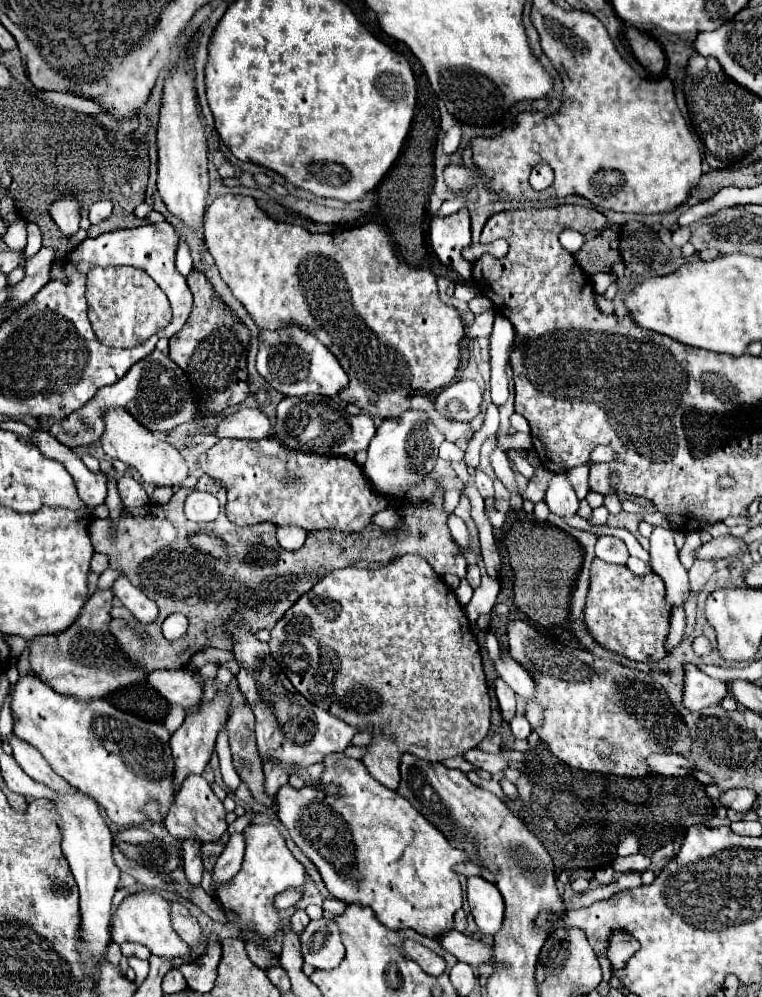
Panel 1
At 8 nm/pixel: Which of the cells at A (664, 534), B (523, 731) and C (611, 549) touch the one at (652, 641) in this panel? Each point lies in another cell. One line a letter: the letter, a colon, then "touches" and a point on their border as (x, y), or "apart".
A: touches (665, 590)
B: apart
C: touches (610, 562)

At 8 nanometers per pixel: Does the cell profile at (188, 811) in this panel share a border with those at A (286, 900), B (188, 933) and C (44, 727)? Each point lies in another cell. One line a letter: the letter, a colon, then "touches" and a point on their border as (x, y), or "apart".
A: apart
B: apart
C: touches (172, 802)

